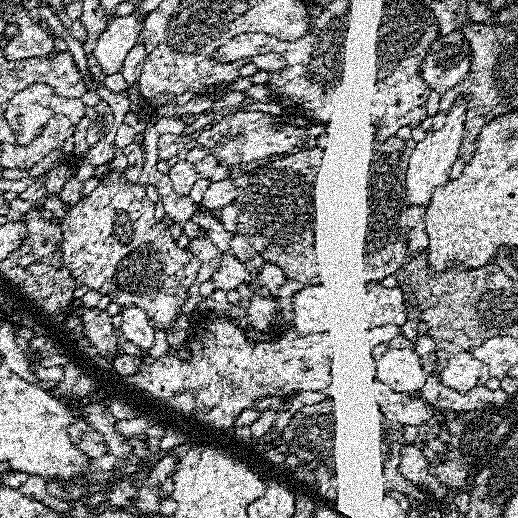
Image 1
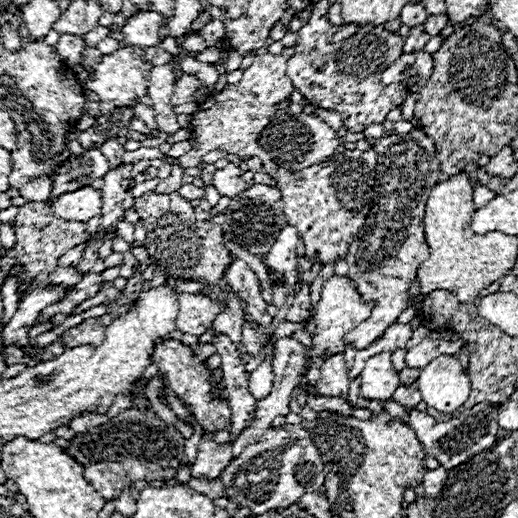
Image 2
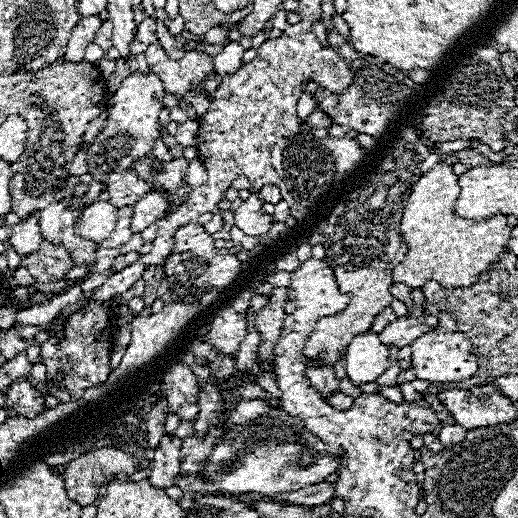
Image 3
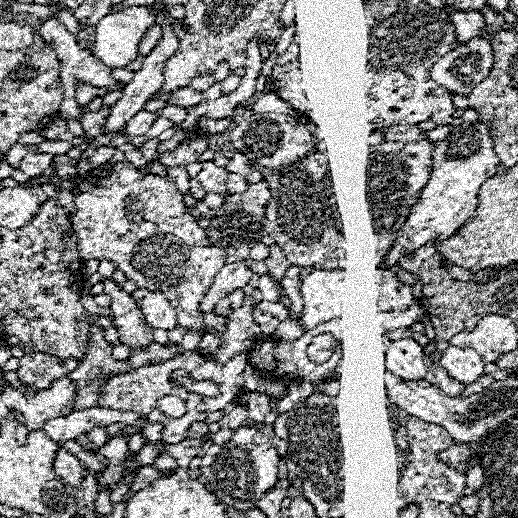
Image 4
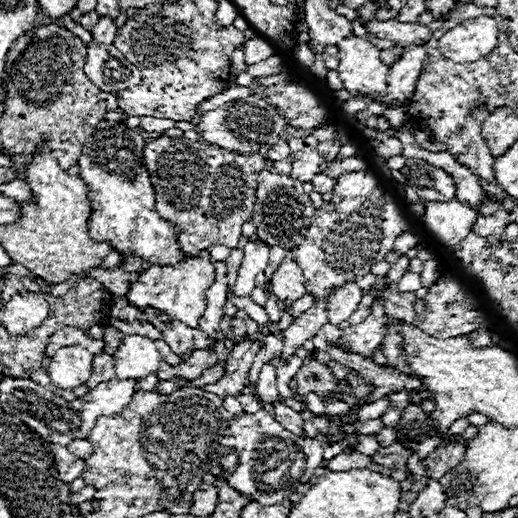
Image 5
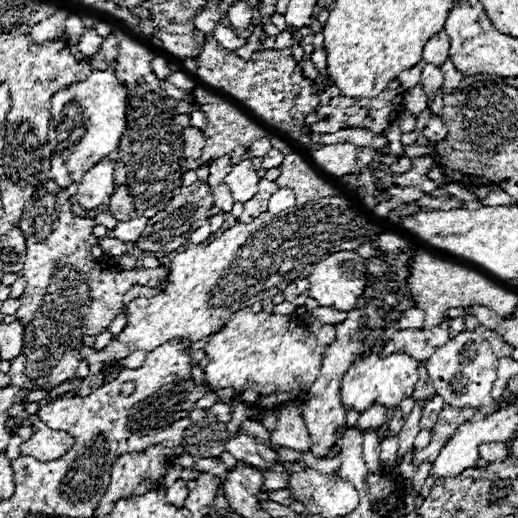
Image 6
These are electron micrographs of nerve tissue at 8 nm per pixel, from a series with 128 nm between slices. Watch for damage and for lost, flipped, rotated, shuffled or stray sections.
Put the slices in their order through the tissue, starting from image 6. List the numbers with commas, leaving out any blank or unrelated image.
6, 3, 2, 5, 4, 1

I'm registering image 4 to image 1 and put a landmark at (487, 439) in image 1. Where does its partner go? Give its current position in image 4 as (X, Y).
(499, 427)

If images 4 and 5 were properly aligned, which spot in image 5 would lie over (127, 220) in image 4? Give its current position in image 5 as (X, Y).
(382, 203)

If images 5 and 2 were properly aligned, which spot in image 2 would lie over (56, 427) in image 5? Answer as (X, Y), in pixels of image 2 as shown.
(444, 447)

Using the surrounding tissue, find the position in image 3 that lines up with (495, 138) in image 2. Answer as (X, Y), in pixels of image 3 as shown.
(490, 127)

